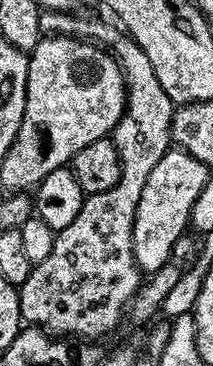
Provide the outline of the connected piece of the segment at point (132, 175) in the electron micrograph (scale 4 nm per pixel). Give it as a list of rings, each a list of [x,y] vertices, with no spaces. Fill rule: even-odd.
[[[131,37],[123,38],[117,41],[114,54],[126,80],[128,106],[125,107],[124,115],[110,136],[114,146],[120,150],[118,185],[114,185],[114,189],[106,193],[94,193],[85,198],[82,209],[78,209],[78,217],[74,217],[74,221],[70,221],[66,229],[56,232],[54,249],[50,249],[50,257],[35,264],[30,277],[26,277],[26,281],[18,289],[21,320],[56,337],[100,341],[103,335],[110,334],[119,325],[123,315],[125,318],[132,298],[136,296],[142,282],[142,272],[134,257],[134,219],[138,201],[142,198],[142,188],[150,178],[154,165],[158,165],[158,161],[162,161],[162,157],[173,146],[172,99],[166,97],[166,89],[158,85],[158,77],[154,77],[154,65],[150,65],[150,57],[142,53],[140,46]]]

